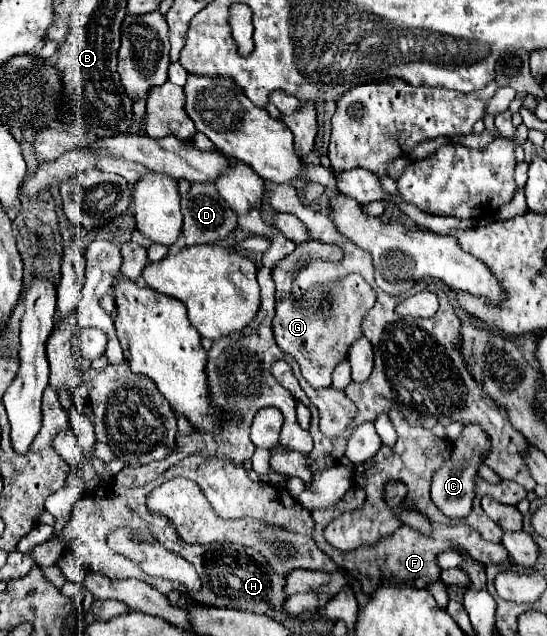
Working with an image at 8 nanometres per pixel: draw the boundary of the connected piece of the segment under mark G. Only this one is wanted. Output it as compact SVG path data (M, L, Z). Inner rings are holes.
M310 240L304 244L298 244L292 254L282 258L274 270L272 278L276 284L276 318L274 318L274 336L282 352L290 354L302 370L302 376L308 380L314 388L326 388L330 386L330 374L338 366L338 360L344 360L348 356L350 344L354 340L362 338L362 320L366 312L376 304L376 292L362 280L362 276L346 276L344 280L338 280L334 284L334 292L324 292L322 288L312 288L306 294L306 300L302 304L294 304L294 298L290 294L294 276L298 270L314 260L316 256L320 260L336 262L336 250L340 250L334 244L322 244L318 240ZM360 290L364 292L360 294ZM364 300L364 306L356 306L354 302ZM358 332L358 336L356 336Z

